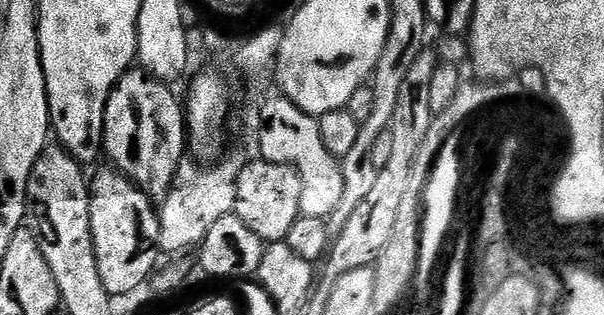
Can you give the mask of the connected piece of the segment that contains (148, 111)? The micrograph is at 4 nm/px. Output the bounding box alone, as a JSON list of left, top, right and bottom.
[103,70,189,198]

